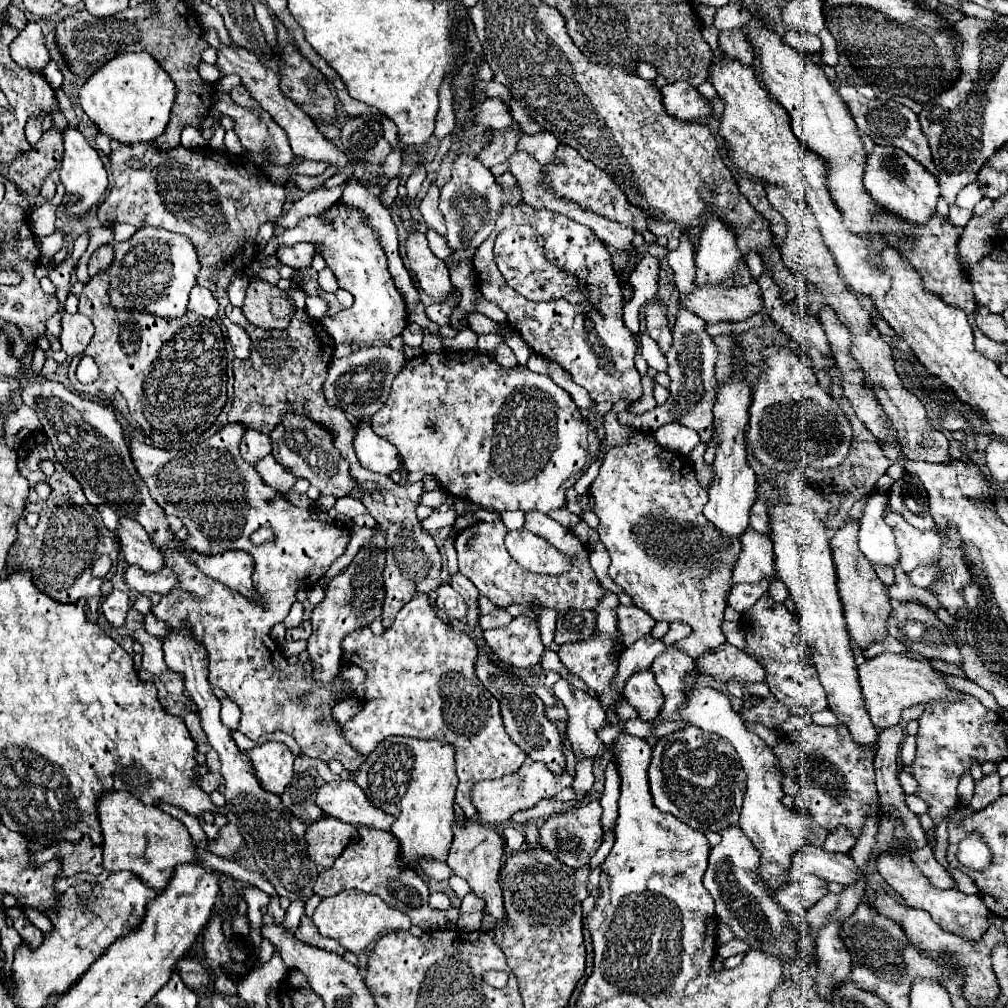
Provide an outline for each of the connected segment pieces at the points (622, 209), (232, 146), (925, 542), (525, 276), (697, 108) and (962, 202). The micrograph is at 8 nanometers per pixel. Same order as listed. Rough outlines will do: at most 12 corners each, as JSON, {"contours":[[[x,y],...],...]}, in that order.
{"contours":[[[560,144],[546,182],[558,196],[632,230],[650,218],[604,170]],[[226,130],[224,146],[232,154],[244,154],[234,130]],[[884,514],[892,526],[904,572],[938,562],[942,538],[920,532],[900,514]],[[510,226],[494,244],[510,288],[534,302],[582,292],[552,266],[532,226]],[[688,82],[660,92],[666,114],[698,120],[710,104]],[[978,182],[958,194],[958,206],[972,210],[982,198]]]}

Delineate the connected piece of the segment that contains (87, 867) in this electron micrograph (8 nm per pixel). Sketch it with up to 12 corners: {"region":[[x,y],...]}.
{"region":[[90,838],[60,842],[32,856],[32,866],[60,858],[62,876],[102,874],[102,848]]}

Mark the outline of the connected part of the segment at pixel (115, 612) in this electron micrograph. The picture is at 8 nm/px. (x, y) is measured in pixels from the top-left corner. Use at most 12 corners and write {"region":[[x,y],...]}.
{"region":[[112,590],[102,602],[102,614],[120,628],[128,612],[128,596]]}

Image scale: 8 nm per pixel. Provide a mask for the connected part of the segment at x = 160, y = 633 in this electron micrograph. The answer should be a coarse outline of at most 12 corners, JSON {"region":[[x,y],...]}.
{"region":[[144,616],[144,628],[152,636],[164,638],[168,634],[165,622],[152,616]]}

